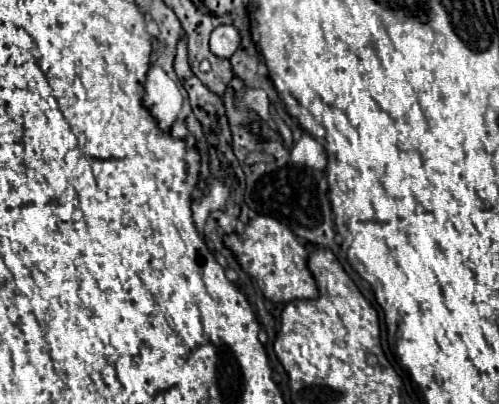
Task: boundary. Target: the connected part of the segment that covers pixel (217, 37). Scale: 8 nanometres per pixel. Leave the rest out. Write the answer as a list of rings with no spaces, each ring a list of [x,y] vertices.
[[[218,26],[210,38],[210,50],[220,58],[230,58],[240,46],[242,34],[236,26]]]

